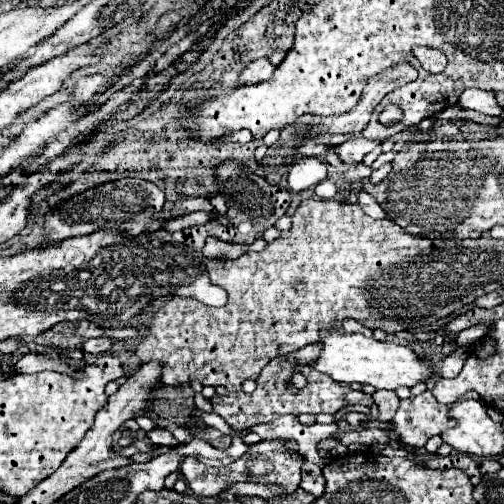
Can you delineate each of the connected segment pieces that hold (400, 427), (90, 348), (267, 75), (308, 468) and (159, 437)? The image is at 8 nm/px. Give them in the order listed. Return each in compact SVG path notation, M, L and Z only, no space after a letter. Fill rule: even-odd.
M426 390L420 396L400 400L390 424L392 432L400 436L400 442L422 448L430 436L454 426L454 420L448 418L448 406L440 404L432 392Z
M88 338L86 342L82 342L82 352L86 354L94 354L94 352L104 352L104 350L110 350L112 346L112 338Z
M258 58L258 60L252 60L240 74L238 78L238 84L256 84L256 82L264 82L264 80L270 80L272 74L274 74L276 66L268 60L268 58Z
M304 462L302 466L302 482L300 482L300 488L304 488L306 492L314 494L316 498L324 494L324 488L326 488L326 480L322 476L322 470L312 464L312 462Z
M162 428L152 430L152 432L148 434L148 438L150 438L152 444L160 444L160 446L178 446L178 444L180 444L168 430L162 430Z

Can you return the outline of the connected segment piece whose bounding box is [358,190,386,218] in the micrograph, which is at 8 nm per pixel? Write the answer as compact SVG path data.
M364 190L358 192L358 206L360 206L368 216L372 216L372 218L386 218L386 214L384 214L384 210L378 206L378 202L376 202L370 194L366 194Z

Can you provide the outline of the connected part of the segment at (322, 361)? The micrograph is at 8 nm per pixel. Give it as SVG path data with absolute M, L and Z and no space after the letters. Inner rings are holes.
M326 330L320 336L320 346L322 346L320 356L314 362L310 362L310 366L344 384L360 382L360 384L372 384L374 388L396 390L398 386L412 388L414 384L432 376L432 364L422 360L408 346L394 342L380 342L374 336L366 338L360 332L348 334L344 330Z

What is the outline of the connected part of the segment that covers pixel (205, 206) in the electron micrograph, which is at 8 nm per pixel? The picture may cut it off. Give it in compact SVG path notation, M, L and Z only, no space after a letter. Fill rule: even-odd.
M184 198L184 200L176 200L174 206L190 206L190 212L194 212L194 210L210 212L212 210L212 206L206 198Z

